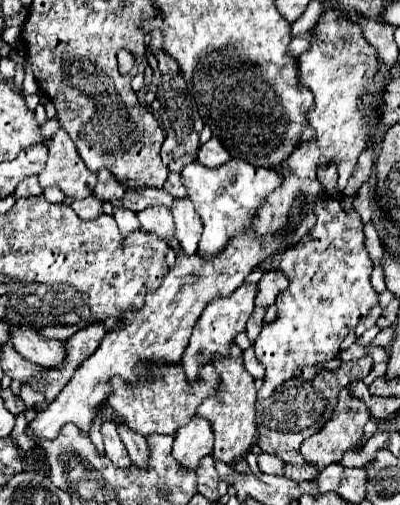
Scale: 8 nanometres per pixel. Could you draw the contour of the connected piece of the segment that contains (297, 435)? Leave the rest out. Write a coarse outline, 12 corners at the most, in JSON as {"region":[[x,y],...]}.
{"region":[[372,359],[282,383],[256,401],[258,445],[286,477],[316,479],[300,443],[328,423],[340,389]]}

